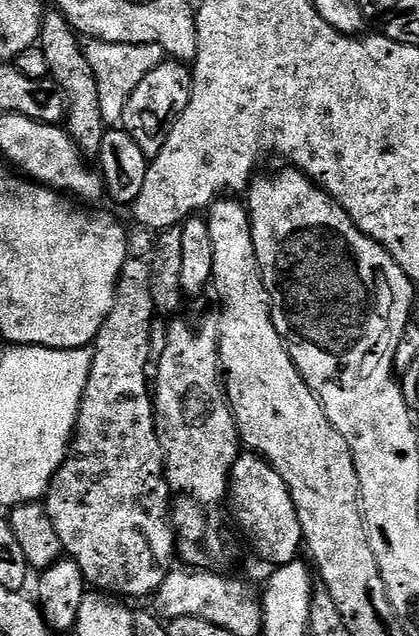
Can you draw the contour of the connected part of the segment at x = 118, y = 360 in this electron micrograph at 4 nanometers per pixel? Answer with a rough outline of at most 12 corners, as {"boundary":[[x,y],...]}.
{"boundary":[[129,257],[46,496],[97,592],[176,551],[150,390],[152,265]]}

